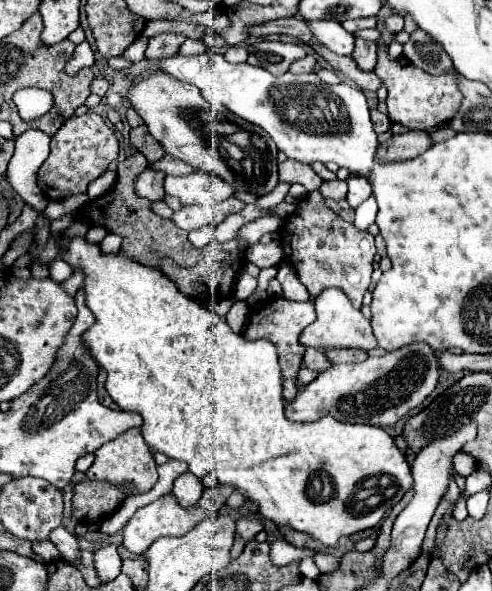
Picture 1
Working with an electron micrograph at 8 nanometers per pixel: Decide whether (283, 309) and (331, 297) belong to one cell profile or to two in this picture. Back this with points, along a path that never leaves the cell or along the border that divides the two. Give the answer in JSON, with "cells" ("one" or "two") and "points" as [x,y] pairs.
{"cells":"two","points":[[307,347],[306,345],[303,345],[301,343],[301,335],[304,331],[304,328],[312,324],[312,322],[315,322],[317,318],[313,299]]}

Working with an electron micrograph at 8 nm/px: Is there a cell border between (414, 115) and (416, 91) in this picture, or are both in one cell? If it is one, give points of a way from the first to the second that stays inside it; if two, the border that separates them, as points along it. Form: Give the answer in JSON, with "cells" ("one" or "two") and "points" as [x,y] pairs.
{"cells":"one","points":[[410,103]]}

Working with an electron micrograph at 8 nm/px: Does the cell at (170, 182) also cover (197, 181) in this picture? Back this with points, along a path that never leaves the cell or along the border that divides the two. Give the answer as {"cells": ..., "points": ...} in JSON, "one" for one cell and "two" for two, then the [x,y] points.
{"cells":"one","points":[[184,180]]}

